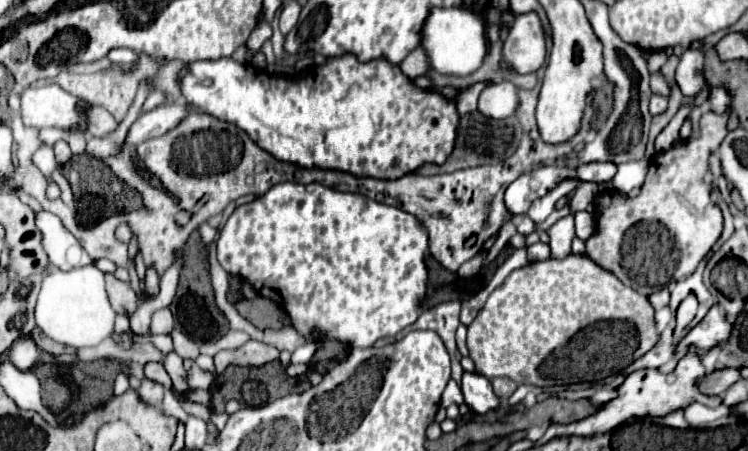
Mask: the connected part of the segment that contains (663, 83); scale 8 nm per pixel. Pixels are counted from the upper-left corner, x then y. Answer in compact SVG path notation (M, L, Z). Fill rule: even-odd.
M660 73L650 75L650 89L652 89L652 93L658 93L658 95L670 95L668 81Z

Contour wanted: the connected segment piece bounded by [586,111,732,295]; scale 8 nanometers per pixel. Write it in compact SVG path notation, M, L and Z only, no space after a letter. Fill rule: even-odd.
M704 111L700 121L720 121L720 127L706 125L704 133L700 127L696 139L676 143L672 149L656 153L638 197L628 197L618 191L610 195L610 191L606 191L594 199L596 231L586 241L586 255L594 263L642 295L652 295L656 289L668 285L680 261L686 261L682 277L688 277L698 267L722 233L722 213L712 201L712 189L704 181L704 175L712 151L716 151L728 131L730 113L732 111L718 115Z

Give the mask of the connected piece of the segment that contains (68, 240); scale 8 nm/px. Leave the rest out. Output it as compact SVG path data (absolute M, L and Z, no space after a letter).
M40 211L36 215L36 225L42 231L44 249L54 267L62 271L70 271L70 269L92 263L84 247L78 243L78 239L70 231L64 229L62 221L56 215L48 211Z

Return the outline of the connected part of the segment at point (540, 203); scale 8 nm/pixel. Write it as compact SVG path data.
M578 179L562 181L560 185L556 185L556 187L550 189L544 197L536 199L536 201L530 205L530 209L528 209L528 217L530 217L534 223L542 223L542 221L544 221L544 219L554 211L556 201L558 201L562 195L566 195L568 191L578 189L580 185L582 185L582 181L578 181Z

